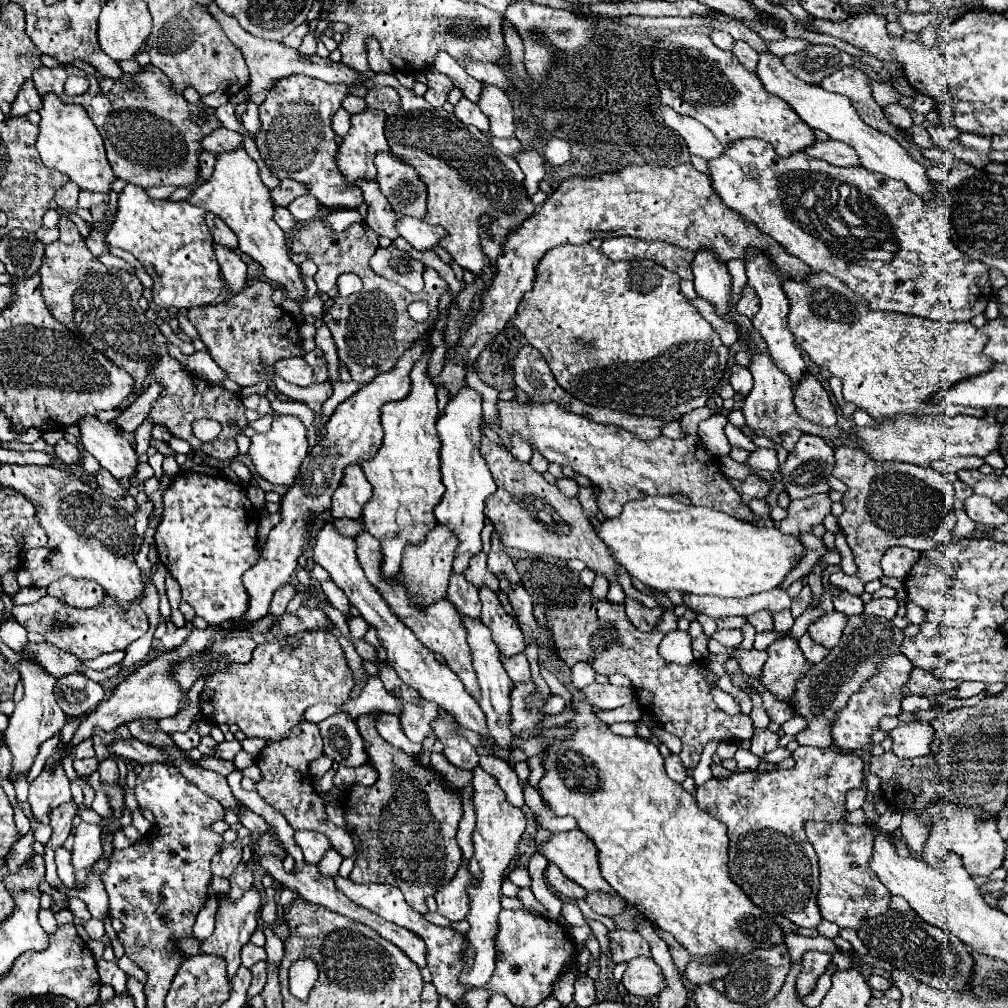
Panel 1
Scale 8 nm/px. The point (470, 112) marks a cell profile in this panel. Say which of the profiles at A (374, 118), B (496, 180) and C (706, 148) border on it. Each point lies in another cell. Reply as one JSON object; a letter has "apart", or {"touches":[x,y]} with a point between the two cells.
{"A":"apart","B":{"touches":[467,123]},"C":"apart"}

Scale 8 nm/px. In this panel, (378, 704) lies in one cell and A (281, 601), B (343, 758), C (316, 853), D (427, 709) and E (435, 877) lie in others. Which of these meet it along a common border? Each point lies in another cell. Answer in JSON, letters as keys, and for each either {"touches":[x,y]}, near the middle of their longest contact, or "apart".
{"A":"apart","B":{"touches":[348,713]},"C":"apart","D":{"touches":[396,701]},"E":{"touches":[367,713]}}

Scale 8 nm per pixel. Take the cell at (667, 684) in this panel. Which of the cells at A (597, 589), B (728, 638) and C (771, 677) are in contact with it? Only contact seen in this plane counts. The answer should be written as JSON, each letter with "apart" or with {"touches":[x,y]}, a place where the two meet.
{"A":{"touches":[593,595]},"B":"apart","C":"apart"}

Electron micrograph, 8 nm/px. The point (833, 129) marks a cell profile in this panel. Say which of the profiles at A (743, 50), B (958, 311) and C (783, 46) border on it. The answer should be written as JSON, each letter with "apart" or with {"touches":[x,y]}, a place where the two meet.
{"A":{"touches":[757,62]},"B":{"touches":[892,178]},"C":{"touches":[774,54]}}

